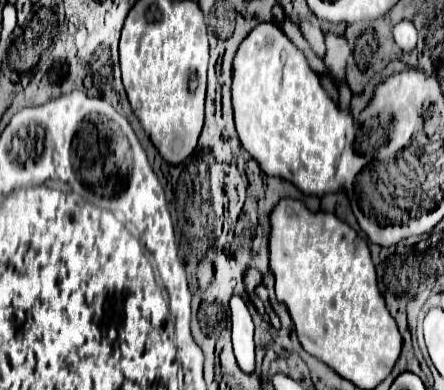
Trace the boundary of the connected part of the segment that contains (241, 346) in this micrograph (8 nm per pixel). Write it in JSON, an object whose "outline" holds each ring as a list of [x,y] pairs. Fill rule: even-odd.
{"outline":[[[241,296],[231,298],[231,326],[233,326],[233,348],[239,368],[245,374],[255,370],[255,340],[253,340],[253,320]]]}

